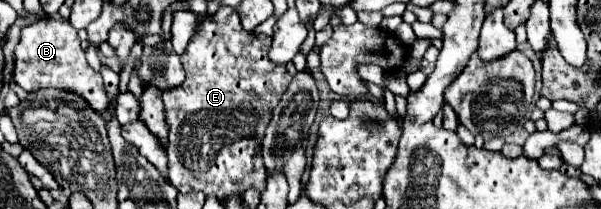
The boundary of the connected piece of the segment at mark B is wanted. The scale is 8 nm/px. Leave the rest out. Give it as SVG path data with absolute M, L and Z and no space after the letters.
M42 19L32 25L26 25L26 31L22 31L22 39L16 45L16 61L18 61L16 63L18 85L26 93L54 87L54 89L74 91L76 95L80 93L80 97L90 107L94 107L96 113L102 113L108 107L108 95L102 77L86 63L78 33L68 21Z

